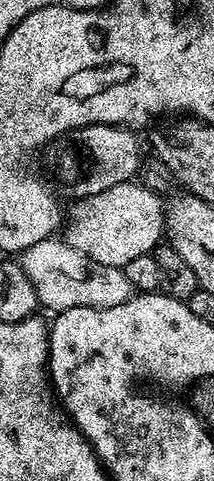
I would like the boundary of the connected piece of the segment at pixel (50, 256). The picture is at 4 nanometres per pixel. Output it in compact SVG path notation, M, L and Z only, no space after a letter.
M56 236L43 239L35 243L35 247L23 250L19 255L19 264L27 279L31 279L31 287L35 287L38 302L52 311L71 307L119 307L119 303L127 303L127 299L135 293L131 283L127 283L124 269L103 267L103 263L87 259L83 251L75 251L75 247Z

